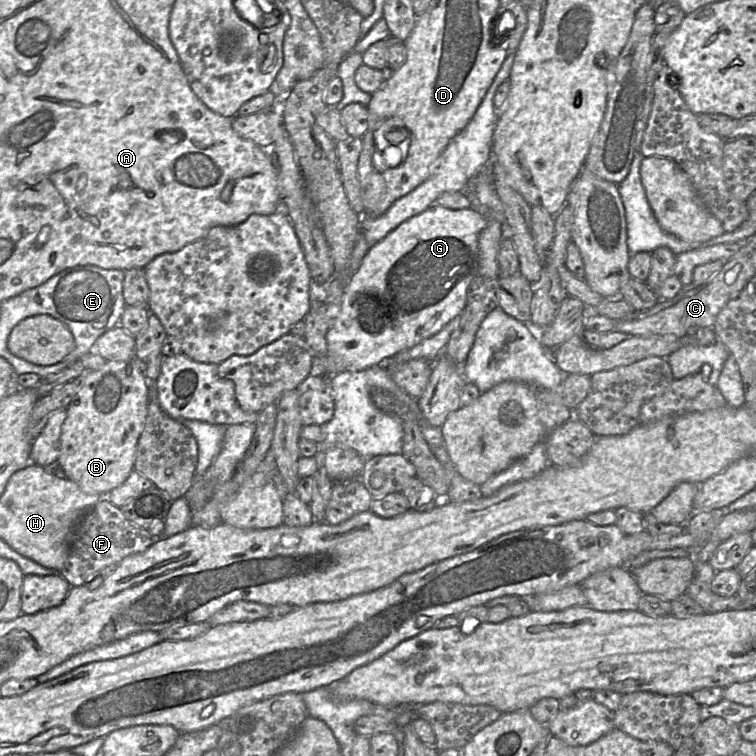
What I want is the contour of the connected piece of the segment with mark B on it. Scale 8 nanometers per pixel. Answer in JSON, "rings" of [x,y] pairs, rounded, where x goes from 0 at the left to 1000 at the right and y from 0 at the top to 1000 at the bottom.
{"rings":[[[181,472],[173,479],[142,478],[139,483],[131,489],[112,491],[111,496],[108,497],[107,513],[89,538],[89,553],[82,562],[75,614],[81,616],[86,624],[87,632],[99,638],[112,652],[130,655],[134,657],[139,657],[148,647],[164,639],[173,624],[177,622],[183,583],[192,565],[196,548],[196,532],[197,515],[196,503],[192,497],[192,480]]]}

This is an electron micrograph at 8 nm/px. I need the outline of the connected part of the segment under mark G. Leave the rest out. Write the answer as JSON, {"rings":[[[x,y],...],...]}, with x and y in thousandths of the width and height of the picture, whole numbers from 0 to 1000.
{"rings":[[[573,270],[563,279],[530,295],[491,327],[476,353],[456,376],[447,418],[433,439],[431,468],[415,472],[410,496],[438,499],[509,480],[578,442],[606,419],[616,405],[620,380],[632,357],[632,316],[644,294],[644,288],[624,275],[598,278]]]}

